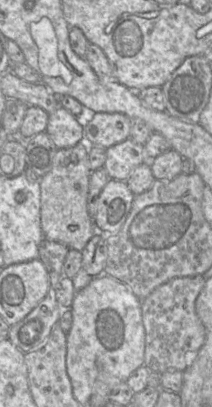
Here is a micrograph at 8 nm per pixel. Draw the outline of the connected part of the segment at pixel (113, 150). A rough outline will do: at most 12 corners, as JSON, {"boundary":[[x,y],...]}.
{"boundary":[[131,138],[107,148],[104,169],[126,181],[146,160],[144,145]]}

